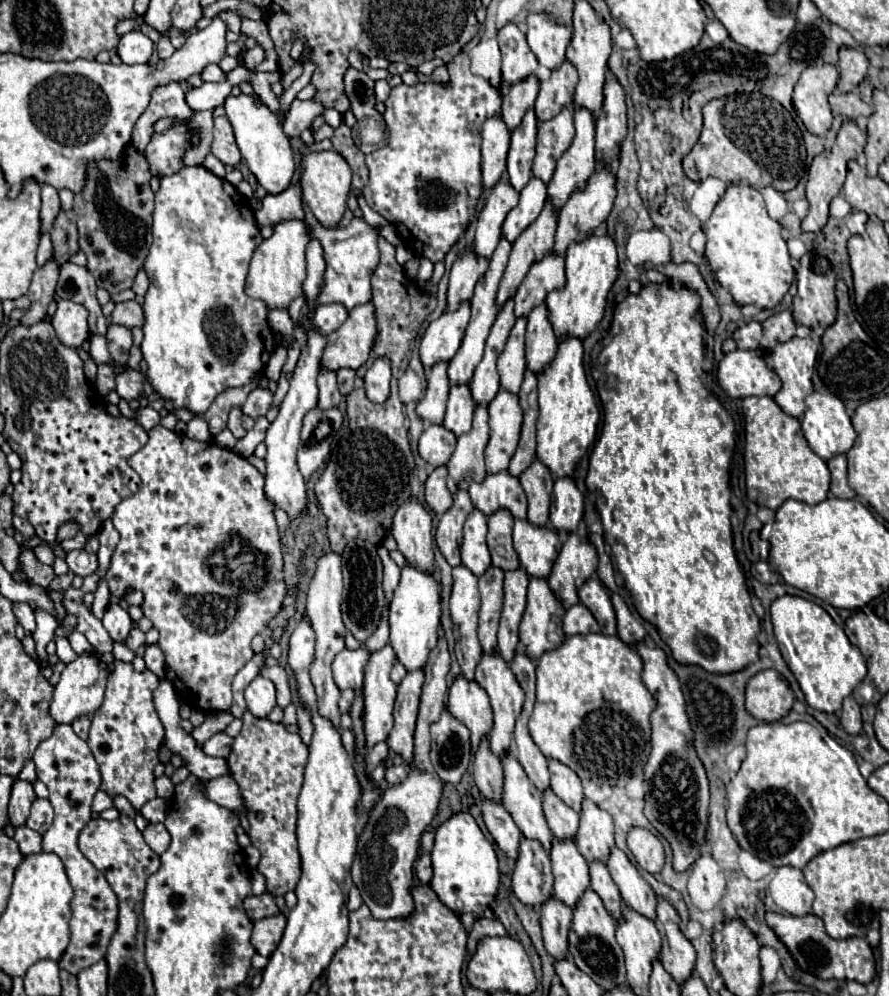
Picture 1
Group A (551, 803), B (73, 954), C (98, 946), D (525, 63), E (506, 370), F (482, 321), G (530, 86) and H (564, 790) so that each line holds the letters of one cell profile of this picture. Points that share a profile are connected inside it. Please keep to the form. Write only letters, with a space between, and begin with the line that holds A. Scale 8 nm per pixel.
A
B C
D
E
F
G
H

